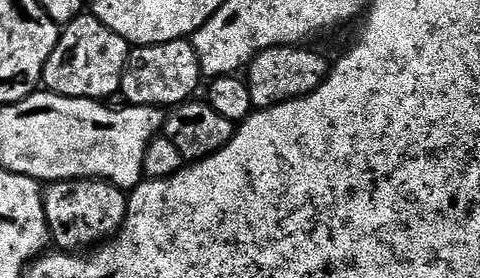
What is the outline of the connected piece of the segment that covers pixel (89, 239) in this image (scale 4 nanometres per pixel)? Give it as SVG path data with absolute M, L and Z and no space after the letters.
M61 179L59 183L49 184L45 188L42 204L53 246L74 253L111 238L122 226L127 198L123 188L106 179Z

